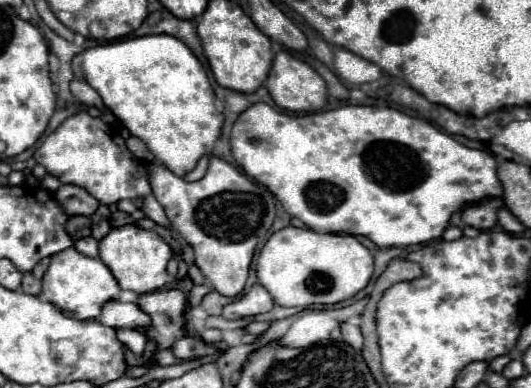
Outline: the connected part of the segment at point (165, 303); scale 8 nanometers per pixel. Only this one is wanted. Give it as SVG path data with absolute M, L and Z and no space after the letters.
M166 289L140 295L138 305L152 317L152 325L142 329L148 337L158 341L158 349L168 349L184 333L186 295L180 289Z

